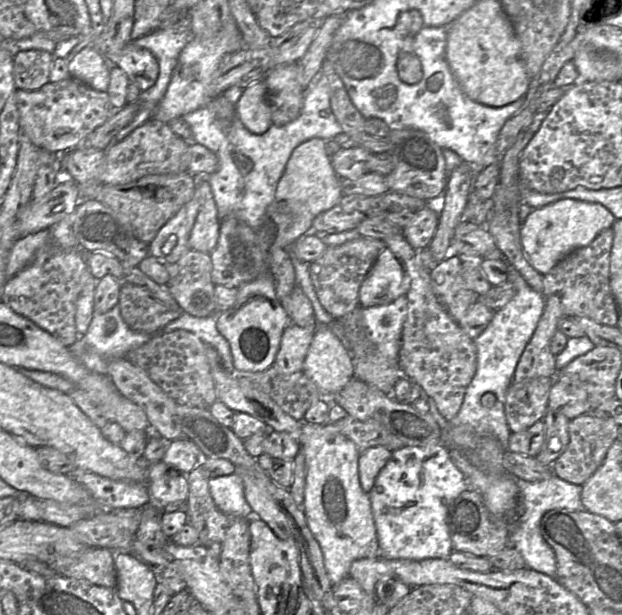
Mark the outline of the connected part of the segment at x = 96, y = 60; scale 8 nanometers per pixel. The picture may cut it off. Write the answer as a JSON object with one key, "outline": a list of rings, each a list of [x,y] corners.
{"outline":[[[86,46],[68,61],[69,75],[97,91],[107,91],[110,65],[95,46]]]}

